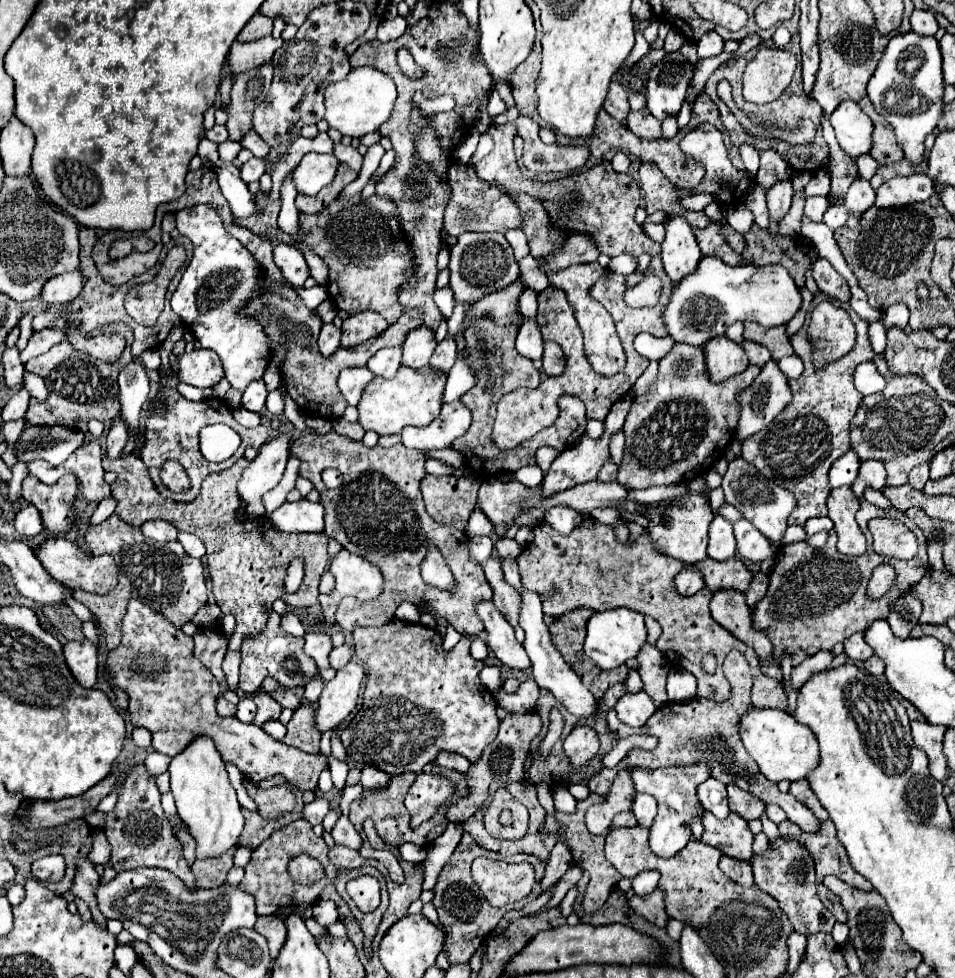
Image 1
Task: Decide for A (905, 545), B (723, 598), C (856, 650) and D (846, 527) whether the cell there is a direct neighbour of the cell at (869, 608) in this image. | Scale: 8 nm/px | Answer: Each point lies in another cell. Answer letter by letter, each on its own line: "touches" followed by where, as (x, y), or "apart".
A: touches (904, 525)
B: touches (766, 636)
C: touches (853, 633)
D: touches (862, 533)

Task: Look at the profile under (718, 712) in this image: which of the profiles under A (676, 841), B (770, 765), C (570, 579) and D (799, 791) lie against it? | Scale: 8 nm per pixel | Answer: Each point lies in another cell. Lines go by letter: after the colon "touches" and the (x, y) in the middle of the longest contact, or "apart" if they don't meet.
A: touches (680, 765)
B: touches (747, 750)
C: touches (728, 681)
D: touches (805, 805)

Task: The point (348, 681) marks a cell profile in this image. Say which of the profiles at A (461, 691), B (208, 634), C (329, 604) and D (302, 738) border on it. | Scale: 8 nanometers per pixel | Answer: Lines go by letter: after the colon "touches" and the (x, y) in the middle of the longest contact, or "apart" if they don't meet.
A: touches (362, 666)
B: apart
C: apart
D: touches (315, 720)

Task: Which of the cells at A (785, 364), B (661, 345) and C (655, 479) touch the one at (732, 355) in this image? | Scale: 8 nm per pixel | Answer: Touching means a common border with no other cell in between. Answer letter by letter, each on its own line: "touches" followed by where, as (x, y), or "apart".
A: apart
B: apart
C: touches (709, 374)

